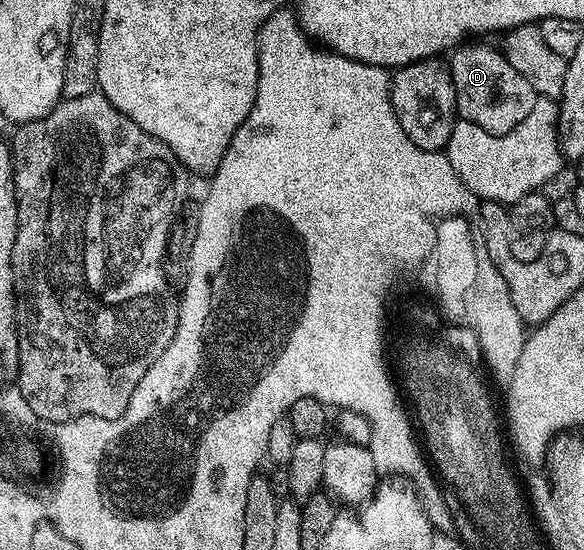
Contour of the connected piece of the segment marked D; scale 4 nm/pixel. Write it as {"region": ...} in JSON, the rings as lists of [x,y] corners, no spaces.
{"region":[[[461,44],[450,54],[450,69],[459,117],[466,122],[477,122],[491,134],[510,132],[519,122],[526,120],[526,116],[530,116],[530,108],[534,108],[538,97],[537,92],[530,80],[526,80],[526,76],[518,72],[518,68],[514,68],[514,64],[510,64],[510,60],[506,60],[506,56],[497,47],[495,50],[492,46],[468,45],[472,44]]]}

